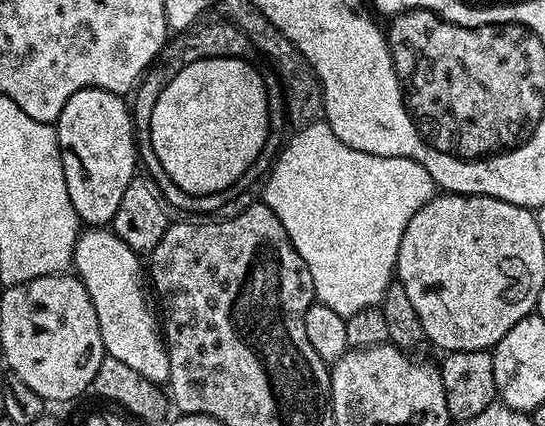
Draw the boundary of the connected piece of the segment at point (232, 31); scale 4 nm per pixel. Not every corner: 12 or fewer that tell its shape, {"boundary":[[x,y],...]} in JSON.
{"boundary":[[236,26],[175,32],[133,90],[141,168],[167,206],[196,199],[168,179],[152,147],[152,110],[188,63],[251,56]]}

